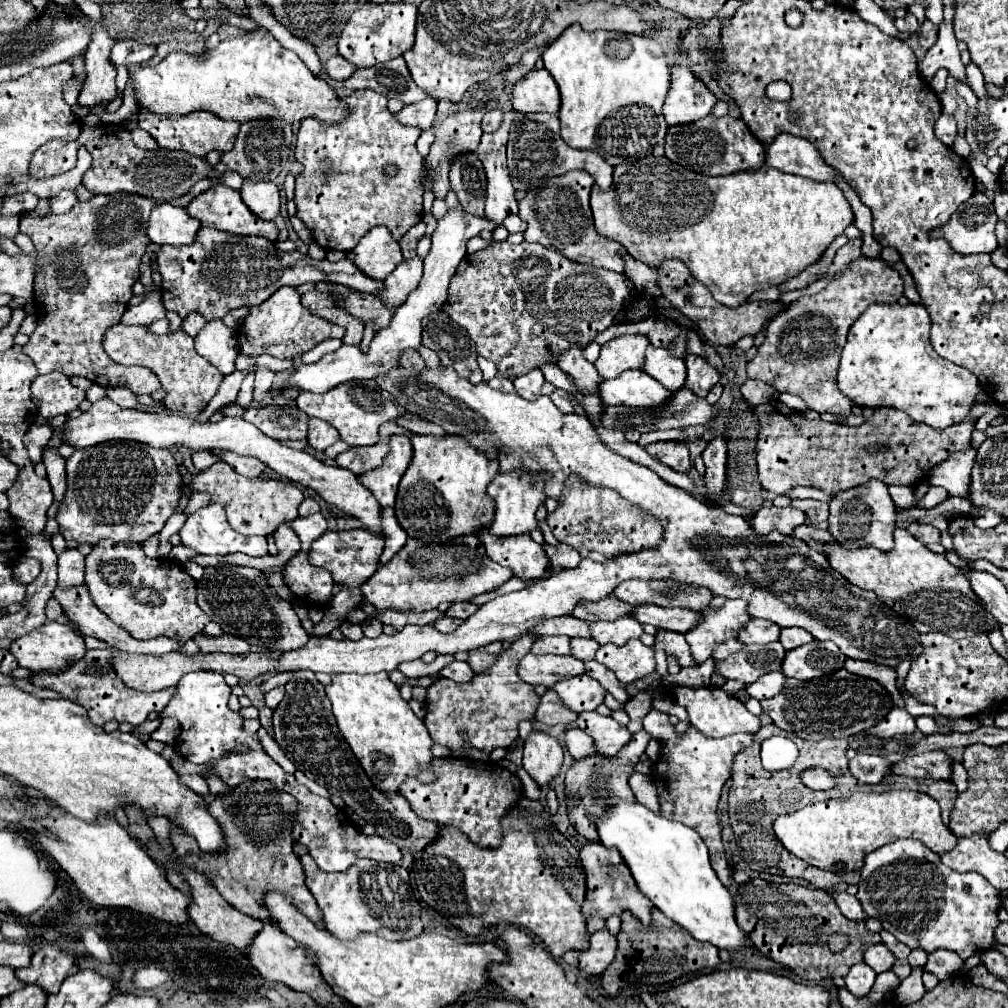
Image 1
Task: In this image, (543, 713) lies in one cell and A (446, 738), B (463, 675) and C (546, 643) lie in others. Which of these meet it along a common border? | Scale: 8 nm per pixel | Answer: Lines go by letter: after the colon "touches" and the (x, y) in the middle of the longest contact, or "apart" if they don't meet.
A: touches (536, 709)
B: apart
C: apart

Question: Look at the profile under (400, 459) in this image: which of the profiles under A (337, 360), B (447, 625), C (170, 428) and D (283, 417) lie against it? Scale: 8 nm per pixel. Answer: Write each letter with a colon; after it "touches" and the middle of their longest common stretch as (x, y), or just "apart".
A: apart
B: apart
C: touches (369, 491)
D: apart

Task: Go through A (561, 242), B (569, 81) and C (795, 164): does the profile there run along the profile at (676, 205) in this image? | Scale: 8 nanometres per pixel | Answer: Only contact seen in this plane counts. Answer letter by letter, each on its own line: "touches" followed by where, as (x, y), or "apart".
A: touches (595, 226)
B: touches (632, 162)
C: touches (797, 174)

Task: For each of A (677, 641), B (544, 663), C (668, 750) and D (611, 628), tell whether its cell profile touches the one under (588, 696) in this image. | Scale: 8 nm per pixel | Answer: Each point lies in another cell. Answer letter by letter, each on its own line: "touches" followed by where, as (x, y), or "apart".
A: apart
B: touches (566, 677)
C: apart
D: apart

